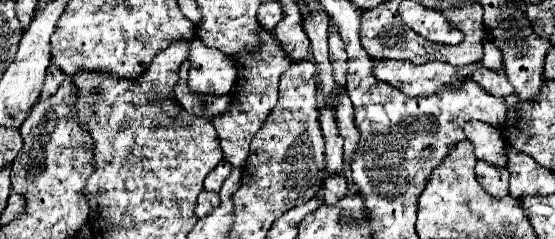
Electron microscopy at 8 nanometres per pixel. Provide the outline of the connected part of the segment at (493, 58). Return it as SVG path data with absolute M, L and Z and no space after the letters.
M487 36L484 41L484 56L481 60L481 64L487 66L487 68L495 68L495 70L501 70L503 62L501 62L501 56L499 56L499 48L495 48L491 36Z

